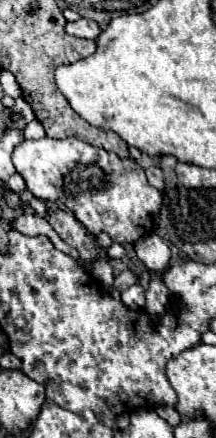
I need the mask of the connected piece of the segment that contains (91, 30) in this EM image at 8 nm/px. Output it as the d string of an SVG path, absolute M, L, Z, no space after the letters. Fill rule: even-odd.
M78 19L76 23L66 23L66 33L74 37L82 37L82 39L98 39L102 29L92 19Z

